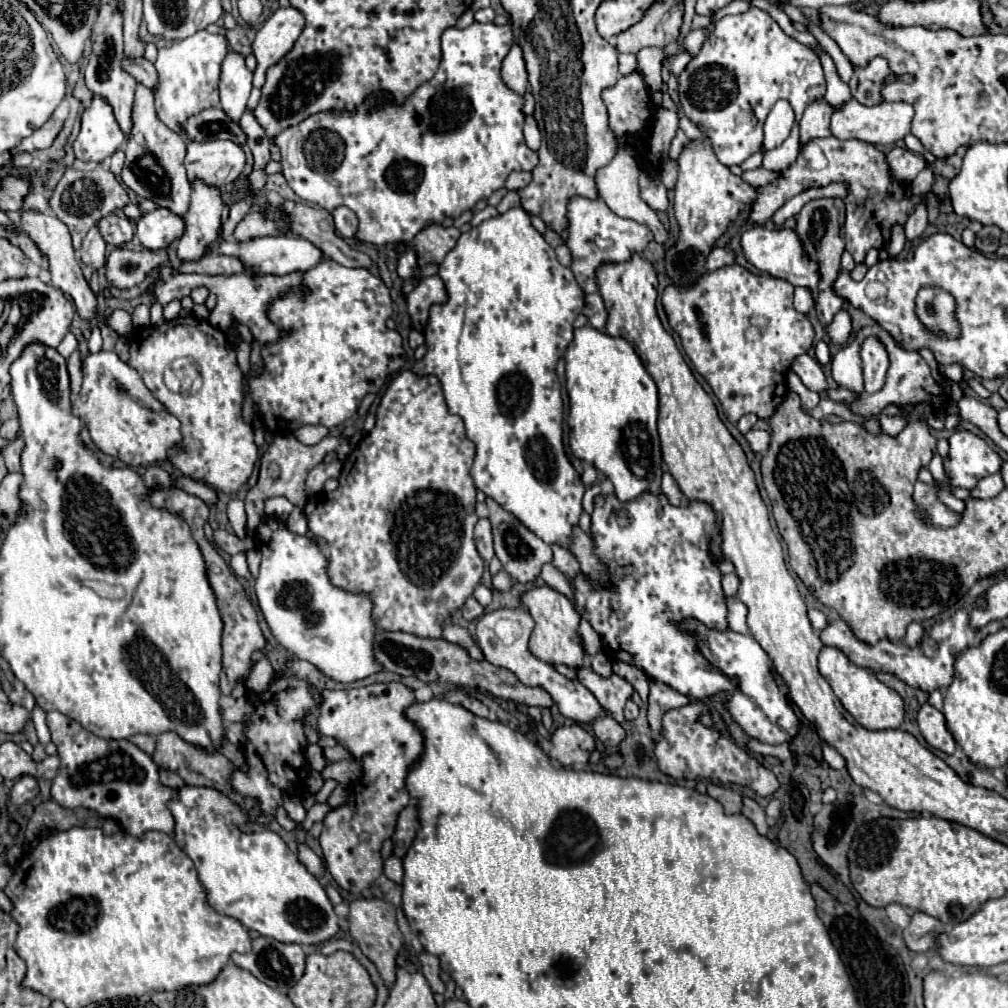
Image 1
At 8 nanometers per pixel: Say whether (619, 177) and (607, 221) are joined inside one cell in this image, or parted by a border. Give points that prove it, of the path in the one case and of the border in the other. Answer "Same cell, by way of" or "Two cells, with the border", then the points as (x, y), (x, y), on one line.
Two cells, with the border (599, 198), (602, 198), (602, 201), (610, 208), (610, 211), (613, 211), (618, 217), (631, 219), (647, 225), (650, 231), (652, 231), (654, 239)

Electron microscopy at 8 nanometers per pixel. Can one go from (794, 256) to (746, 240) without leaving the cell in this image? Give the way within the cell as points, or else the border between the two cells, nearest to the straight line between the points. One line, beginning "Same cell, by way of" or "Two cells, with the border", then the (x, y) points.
Same cell, by way of (760, 259)

